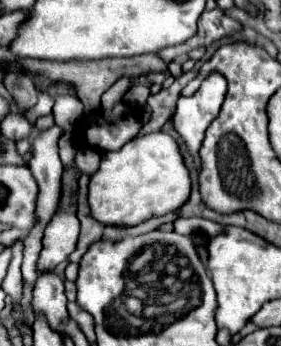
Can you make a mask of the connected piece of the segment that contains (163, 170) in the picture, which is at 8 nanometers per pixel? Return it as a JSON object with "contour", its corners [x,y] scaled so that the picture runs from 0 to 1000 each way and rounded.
{"contour":[[[598,384],[491,390],[427,436],[363,448],[363,471],[313,535],[313,587],[327,627],[370,650],[498,650],[541,627],[591,621],[648,598],[676,569],[683,523],[655,477],[633,413]]]}

